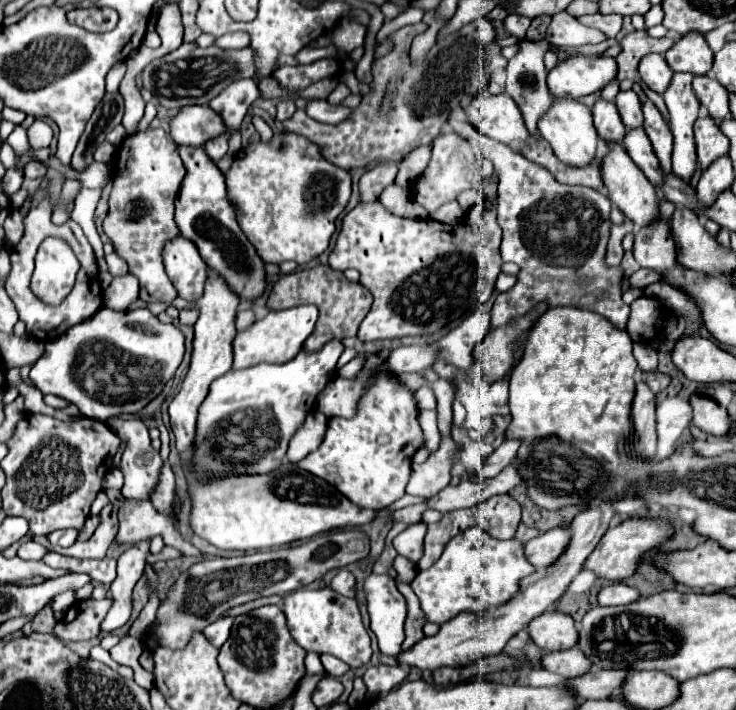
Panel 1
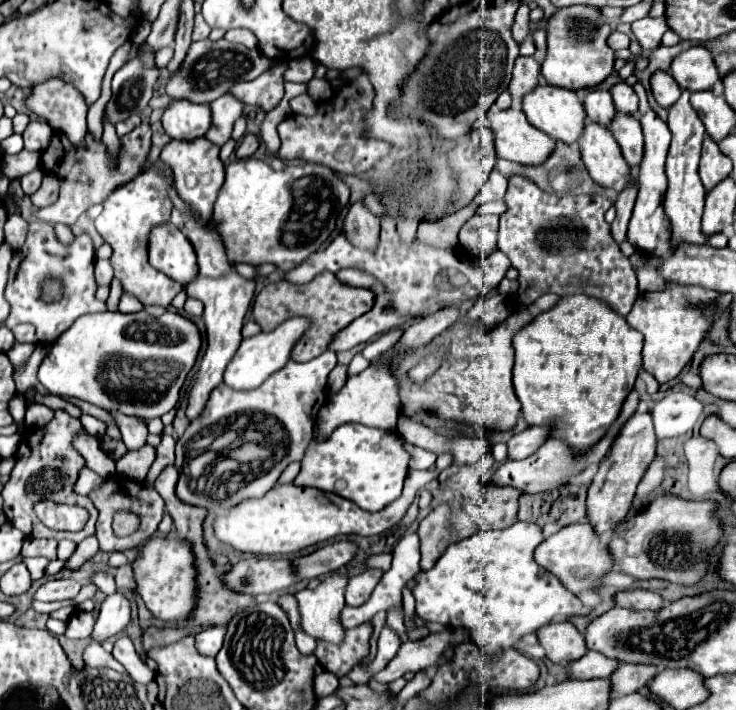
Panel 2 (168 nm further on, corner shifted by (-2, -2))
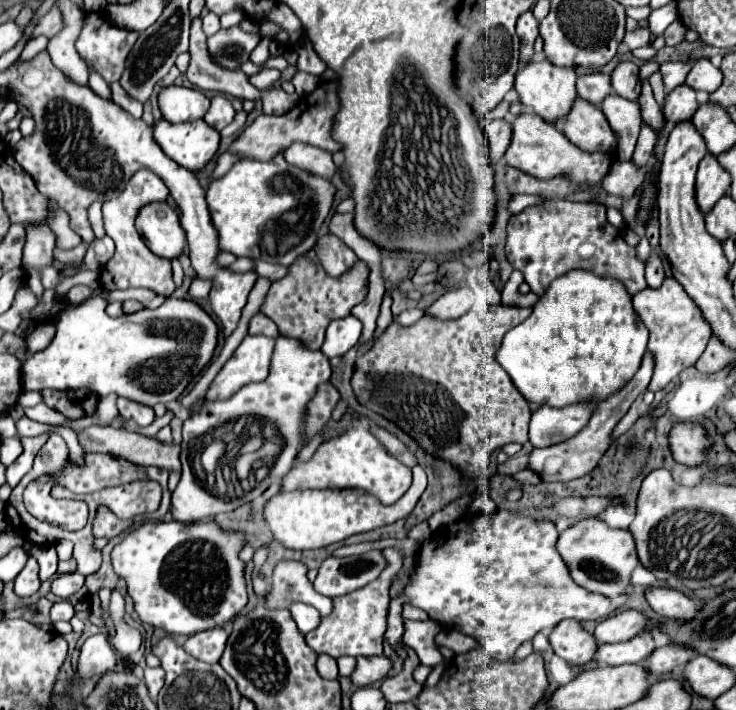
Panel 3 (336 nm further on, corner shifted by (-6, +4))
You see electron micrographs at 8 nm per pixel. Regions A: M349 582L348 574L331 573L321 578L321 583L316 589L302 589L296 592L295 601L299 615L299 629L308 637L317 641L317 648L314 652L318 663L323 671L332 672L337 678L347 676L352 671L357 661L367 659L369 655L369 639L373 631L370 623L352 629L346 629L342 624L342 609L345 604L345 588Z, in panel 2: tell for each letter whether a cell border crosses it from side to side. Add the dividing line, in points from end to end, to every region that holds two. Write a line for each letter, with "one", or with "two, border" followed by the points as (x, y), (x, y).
A: two, border (347, 629), (344, 640), (340, 644), (322, 640), (317, 641)

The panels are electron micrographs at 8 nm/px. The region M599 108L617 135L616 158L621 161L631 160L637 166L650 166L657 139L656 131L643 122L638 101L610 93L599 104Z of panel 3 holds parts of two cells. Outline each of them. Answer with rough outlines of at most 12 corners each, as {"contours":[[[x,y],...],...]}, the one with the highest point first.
{"contours":[[[610,93],[599,108],[631,160],[643,122],[638,101]],[[642,122],[631,161],[650,166],[656,131]]]}

